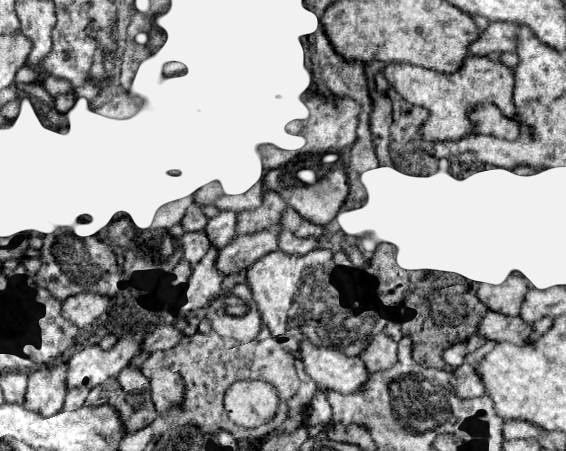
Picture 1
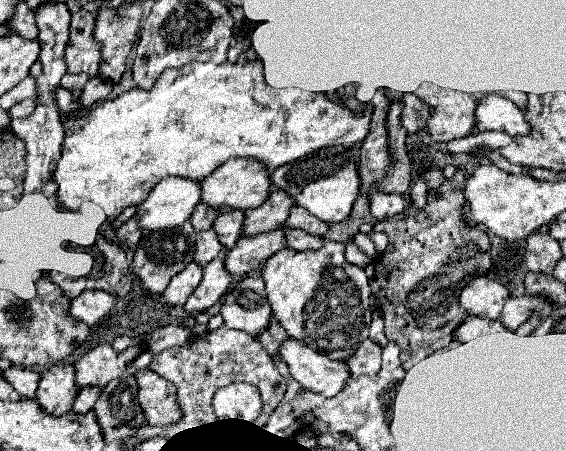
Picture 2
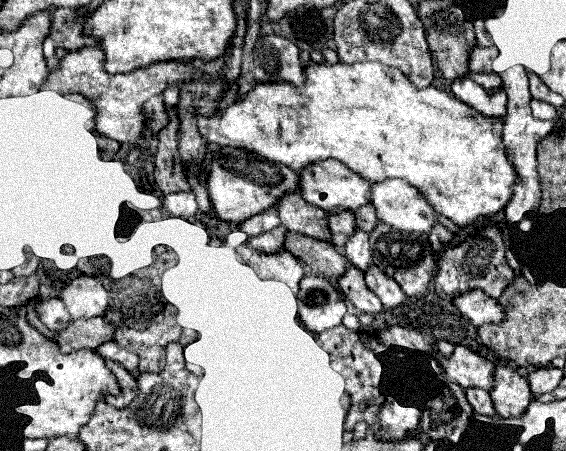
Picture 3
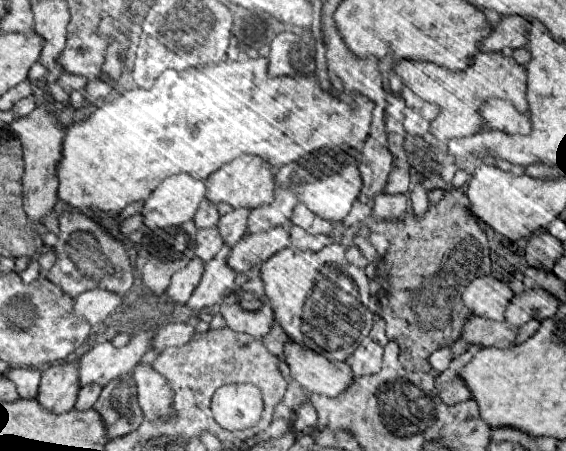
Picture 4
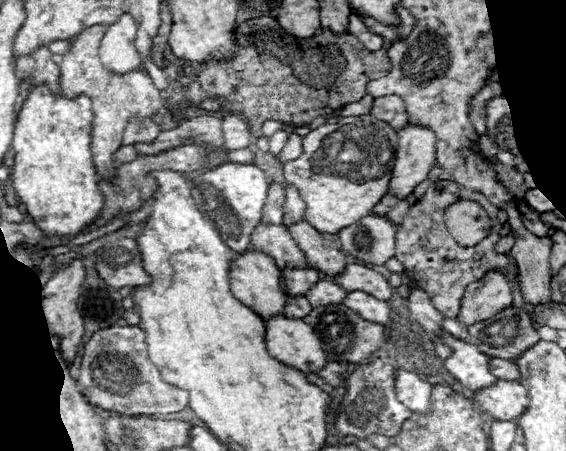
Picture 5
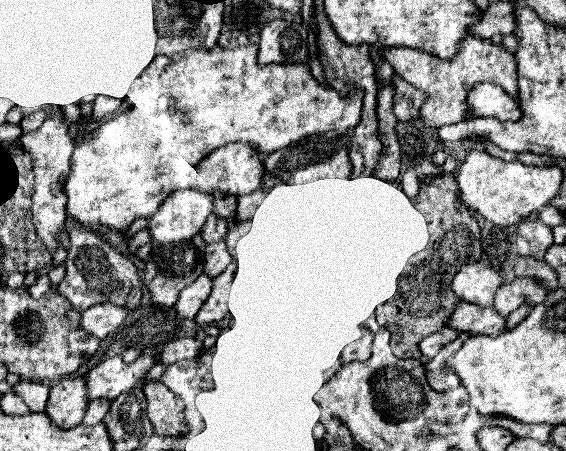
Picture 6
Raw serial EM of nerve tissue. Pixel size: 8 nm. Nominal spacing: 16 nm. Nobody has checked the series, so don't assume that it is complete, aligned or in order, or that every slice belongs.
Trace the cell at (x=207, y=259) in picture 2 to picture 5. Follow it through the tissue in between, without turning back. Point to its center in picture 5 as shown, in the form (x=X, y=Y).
(x=327, y=291)

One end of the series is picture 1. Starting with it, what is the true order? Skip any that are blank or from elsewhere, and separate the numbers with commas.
1, 4, 6, 2, 5, 3

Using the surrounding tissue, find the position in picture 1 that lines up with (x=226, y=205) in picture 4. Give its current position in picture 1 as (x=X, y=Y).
(x=212, y=209)

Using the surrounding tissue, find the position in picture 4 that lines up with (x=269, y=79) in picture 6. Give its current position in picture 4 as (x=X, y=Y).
(x=278, y=93)

